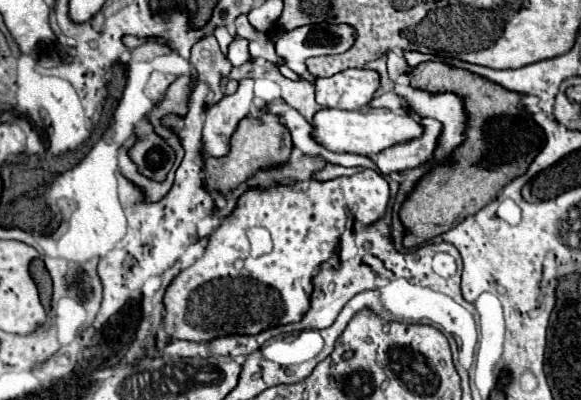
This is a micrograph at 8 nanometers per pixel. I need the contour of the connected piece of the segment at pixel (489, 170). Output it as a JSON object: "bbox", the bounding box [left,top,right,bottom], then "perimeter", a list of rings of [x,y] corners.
{"bbox":[399,61,545,247],"perimeter":[[[443,61],[421,63],[411,75],[415,87],[455,91],[465,97],[471,121],[467,123],[467,145],[455,153],[455,163],[449,167],[433,167],[403,203],[399,215],[409,231],[403,241],[405,247],[417,247],[483,209],[489,201],[497,199],[509,181],[525,175],[533,159],[545,147],[545,133],[521,105],[521,93],[509,91],[477,73],[451,67]]]}

